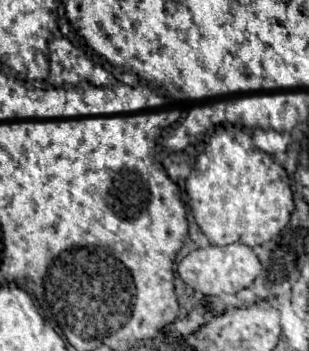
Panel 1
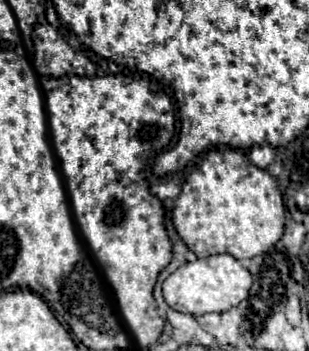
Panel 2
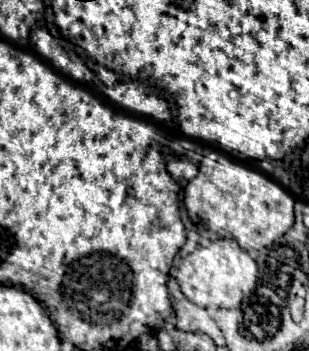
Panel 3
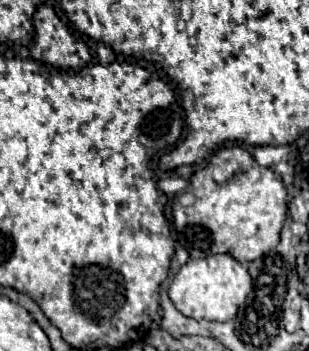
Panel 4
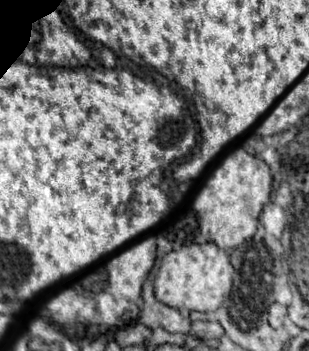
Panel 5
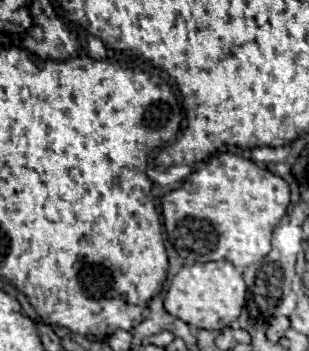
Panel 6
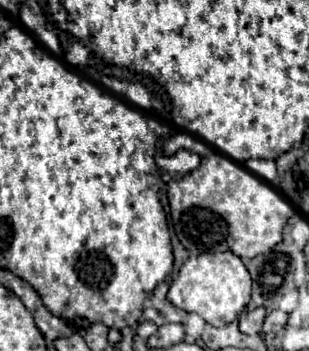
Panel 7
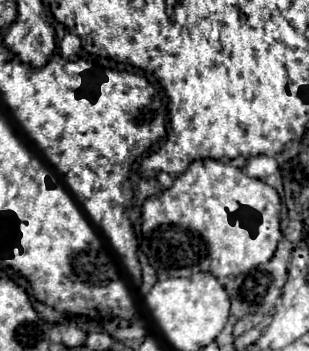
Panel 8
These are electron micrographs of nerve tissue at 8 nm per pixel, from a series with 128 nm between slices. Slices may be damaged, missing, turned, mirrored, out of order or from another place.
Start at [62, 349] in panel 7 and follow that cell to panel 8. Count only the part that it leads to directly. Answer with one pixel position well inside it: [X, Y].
[97, 342]

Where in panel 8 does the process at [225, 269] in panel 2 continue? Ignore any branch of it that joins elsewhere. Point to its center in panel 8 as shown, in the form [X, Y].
[189, 312]

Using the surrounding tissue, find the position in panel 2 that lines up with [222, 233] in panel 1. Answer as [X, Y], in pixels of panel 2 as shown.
[214, 243]

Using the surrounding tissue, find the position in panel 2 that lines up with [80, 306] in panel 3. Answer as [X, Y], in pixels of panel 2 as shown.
[93, 307]

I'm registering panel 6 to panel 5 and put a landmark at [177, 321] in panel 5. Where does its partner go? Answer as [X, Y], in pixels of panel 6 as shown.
[191, 334]

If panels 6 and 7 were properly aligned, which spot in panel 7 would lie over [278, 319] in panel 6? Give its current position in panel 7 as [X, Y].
[285, 311]

